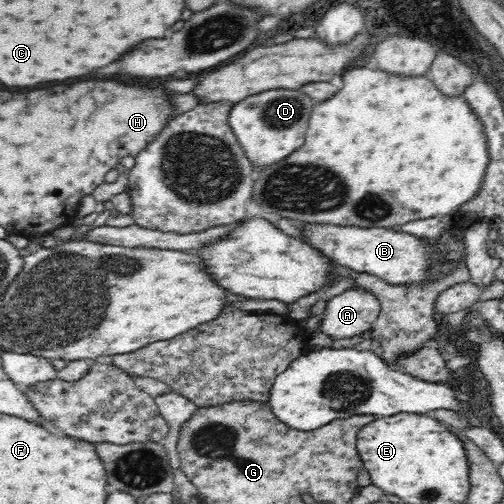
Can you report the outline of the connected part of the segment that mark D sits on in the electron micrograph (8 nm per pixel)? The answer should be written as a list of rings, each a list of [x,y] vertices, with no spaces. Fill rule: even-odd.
[[[300,89],[265,90],[236,103],[228,120],[249,161],[261,169],[280,162],[304,144],[304,132],[314,106],[314,101]]]

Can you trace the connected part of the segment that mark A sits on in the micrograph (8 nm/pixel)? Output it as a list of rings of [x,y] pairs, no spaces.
[[[354,286],[328,301],[320,328],[338,340],[353,338],[371,330],[380,311],[377,296],[361,286]]]

